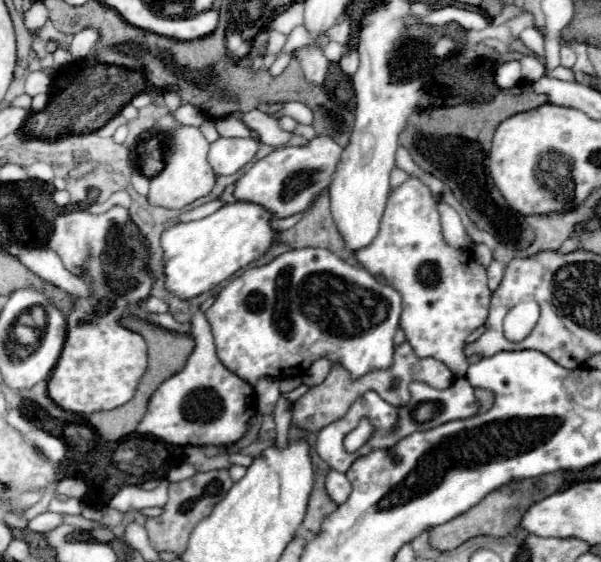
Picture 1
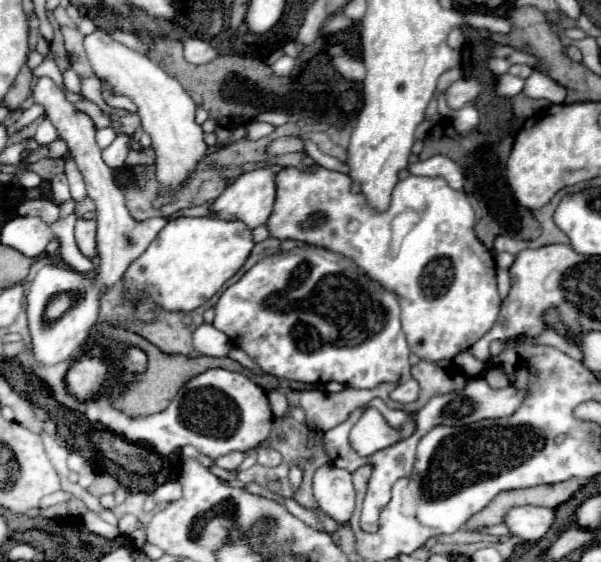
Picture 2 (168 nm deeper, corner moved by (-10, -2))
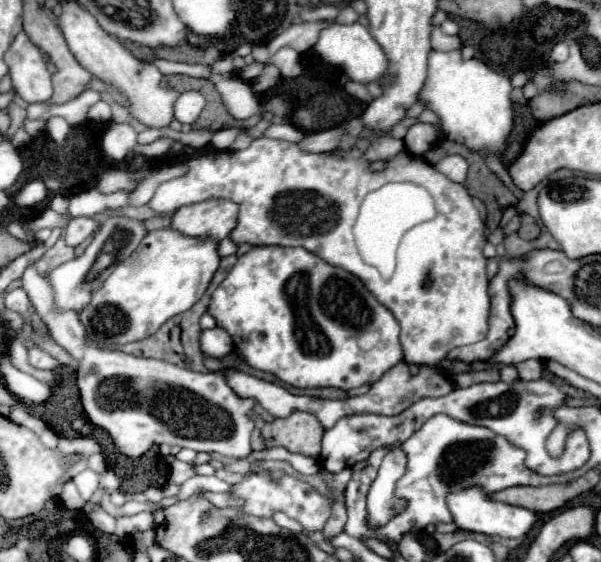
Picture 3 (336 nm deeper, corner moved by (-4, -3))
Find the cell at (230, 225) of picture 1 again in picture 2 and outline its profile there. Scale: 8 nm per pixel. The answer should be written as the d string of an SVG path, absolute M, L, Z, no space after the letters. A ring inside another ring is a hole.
M172 219L150 243L150 247L124 273L126 287L148 293L146 301L138 305L138 319L152 319L154 305L162 305L166 311L192 311L200 307L242 269L254 245L256 243L252 241L252 229L238 219Z

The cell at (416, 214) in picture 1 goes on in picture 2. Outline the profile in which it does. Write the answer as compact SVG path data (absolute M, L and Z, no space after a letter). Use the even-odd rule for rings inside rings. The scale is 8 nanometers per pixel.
M288 167L282 169L276 177L274 213L266 223L272 237L304 241L350 257L384 289L390 289L392 293L396 293L402 305L402 331L406 333L408 347L420 359L428 359L428 361L452 359L458 353L470 349L474 341L478 341L484 333L492 329L498 317L500 297L496 291L496 265L492 263L492 253L474 235L474 225L476 225L476 217L470 201L466 199L466 193L450 189L446 181L440 177L432 179L432 177L408 175L396 185L392 193L392 207L384 215L376 215L366 205L360 193L352 193L352 181L346 173L330 171L324 167L320 167L316 173L304 173ZM406 209L416 211L420 215L420 221L404 235L398 253L390 255L390 245L392 245L390 223L398 213Z

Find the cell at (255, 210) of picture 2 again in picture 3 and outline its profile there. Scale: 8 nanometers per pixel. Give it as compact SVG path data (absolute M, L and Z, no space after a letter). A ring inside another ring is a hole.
M212 200L178 208L170 220L170 228L192 238L224 240L236 226L238 206L234 202Z

